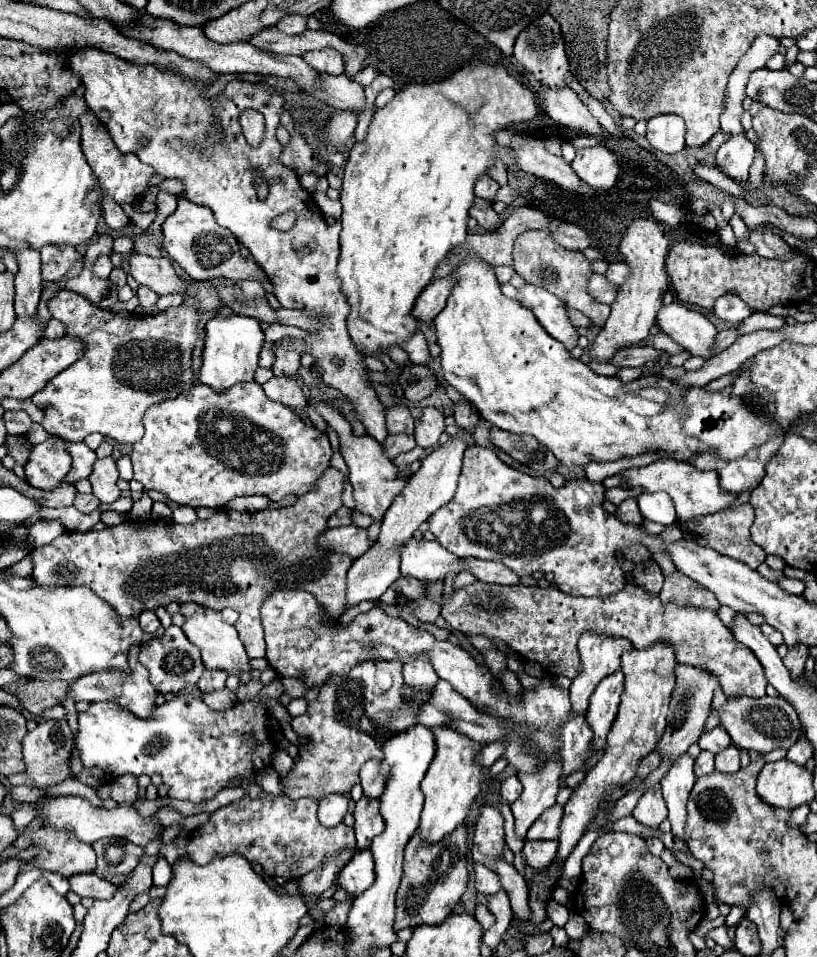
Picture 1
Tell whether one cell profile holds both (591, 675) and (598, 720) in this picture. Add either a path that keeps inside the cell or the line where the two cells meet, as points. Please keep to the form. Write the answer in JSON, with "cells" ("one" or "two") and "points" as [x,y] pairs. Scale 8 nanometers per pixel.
{"cells":"two","points":[[586,713],[590,697],[593,695],[597,684],[603,678],[609,676],[609,674],[620,671]]}

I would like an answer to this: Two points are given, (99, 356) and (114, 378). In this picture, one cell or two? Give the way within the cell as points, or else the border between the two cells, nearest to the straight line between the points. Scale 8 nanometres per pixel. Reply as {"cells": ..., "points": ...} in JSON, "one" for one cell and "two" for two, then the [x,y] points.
{"cells":"one","points":[[112,380]]}

